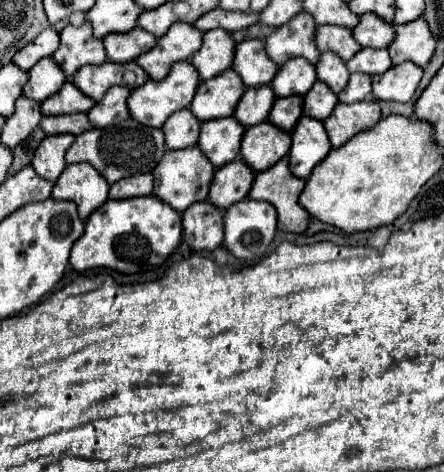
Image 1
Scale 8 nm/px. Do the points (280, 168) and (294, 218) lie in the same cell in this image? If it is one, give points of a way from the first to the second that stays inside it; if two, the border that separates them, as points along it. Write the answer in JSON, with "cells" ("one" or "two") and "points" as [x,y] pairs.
{"cells":"one","points":[[283,194]]}

